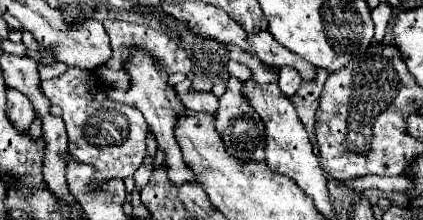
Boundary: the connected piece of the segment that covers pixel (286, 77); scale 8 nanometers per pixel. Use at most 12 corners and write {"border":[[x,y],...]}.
{"border":[[290,66],[280,68],[278,86],[288,98],[296,94],[302,78]]}

